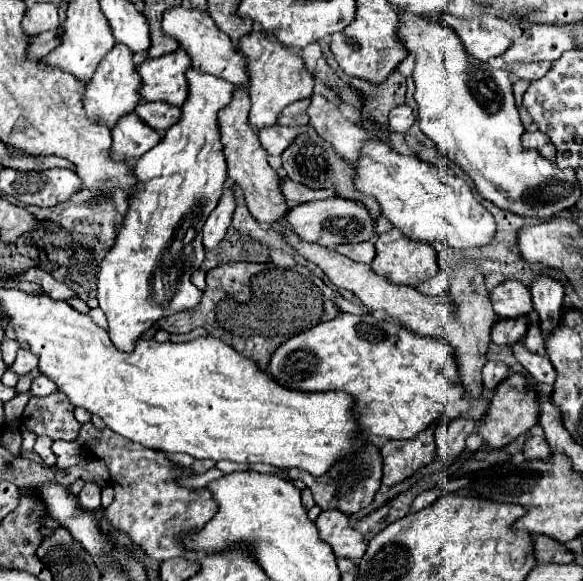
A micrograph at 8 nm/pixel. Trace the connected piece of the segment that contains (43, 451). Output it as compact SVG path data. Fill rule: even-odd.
M38 436L36 438L34 452L44 460L46 466L54 466L54 462L56 462L56 456L54 456L54 452L52 452L50 446L52 446L52 440L50 438L44 438L44 436Z

